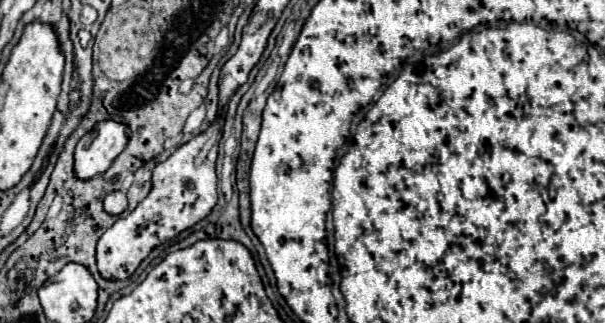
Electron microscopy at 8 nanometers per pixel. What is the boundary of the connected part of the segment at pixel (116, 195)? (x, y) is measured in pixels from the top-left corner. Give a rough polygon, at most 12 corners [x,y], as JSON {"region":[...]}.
{"region":[[115,190],[105,196],[103,206],[109,214],[127,208],[127,196]]}

